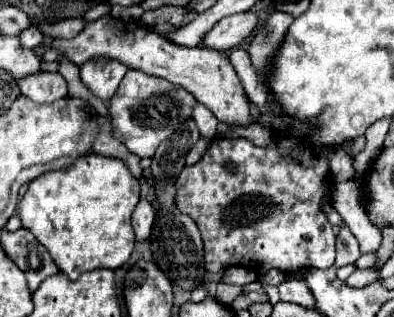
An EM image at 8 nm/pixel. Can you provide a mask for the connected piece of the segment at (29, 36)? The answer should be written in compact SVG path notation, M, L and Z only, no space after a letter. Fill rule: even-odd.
M28 27L28 29L20 31L16 37L18 37L20 45L26 47L26 49L34 49L36 45L42 43L42 33L40 33L36 27Z

